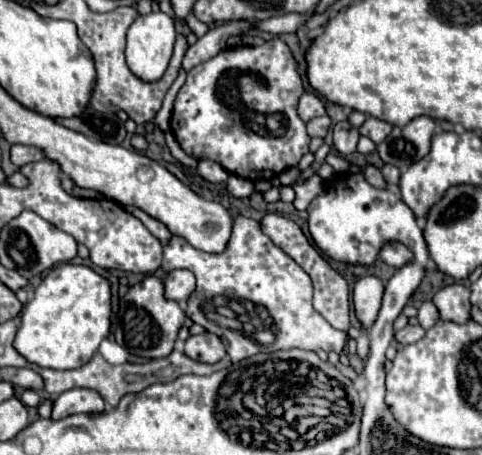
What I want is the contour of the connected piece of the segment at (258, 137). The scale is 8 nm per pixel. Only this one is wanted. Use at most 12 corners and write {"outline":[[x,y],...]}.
{"outline":[[279,37],[187,73],[171,131],[249,181],[309,151]]}

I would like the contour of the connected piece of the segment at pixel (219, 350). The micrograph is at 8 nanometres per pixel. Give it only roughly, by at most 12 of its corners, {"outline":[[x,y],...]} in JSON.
{"outline":[[213,333],[191,335],[185,355],[201,363],[225,357],[225,345]]}

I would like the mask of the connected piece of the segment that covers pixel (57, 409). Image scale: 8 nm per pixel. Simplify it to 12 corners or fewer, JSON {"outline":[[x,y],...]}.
{"outline":[[93,389],[55,397],[51,419],[101,413],[105,401]]}

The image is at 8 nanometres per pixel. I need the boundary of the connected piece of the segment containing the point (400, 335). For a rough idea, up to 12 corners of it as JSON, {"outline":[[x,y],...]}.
{"outline":[[407,325],[395,331],[401,345],[419,341],[425,335],[421,325]]}

